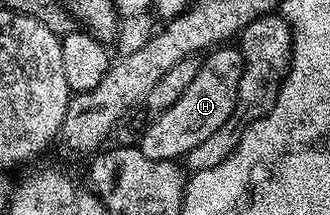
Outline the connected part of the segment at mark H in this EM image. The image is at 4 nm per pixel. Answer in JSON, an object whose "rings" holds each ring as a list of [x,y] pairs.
{"rings":[[[219,46],[202,60],[196,79],[188,85],[188,90],[176,98],[176,102],[159,116],[153,117],[136,147],[153,160],[177,161],[184,158],[200,142],[207,138],[220,126],[228,122],[232,110],[238,101],[238,87],[242,77],[242,53],[234,46]]]}

